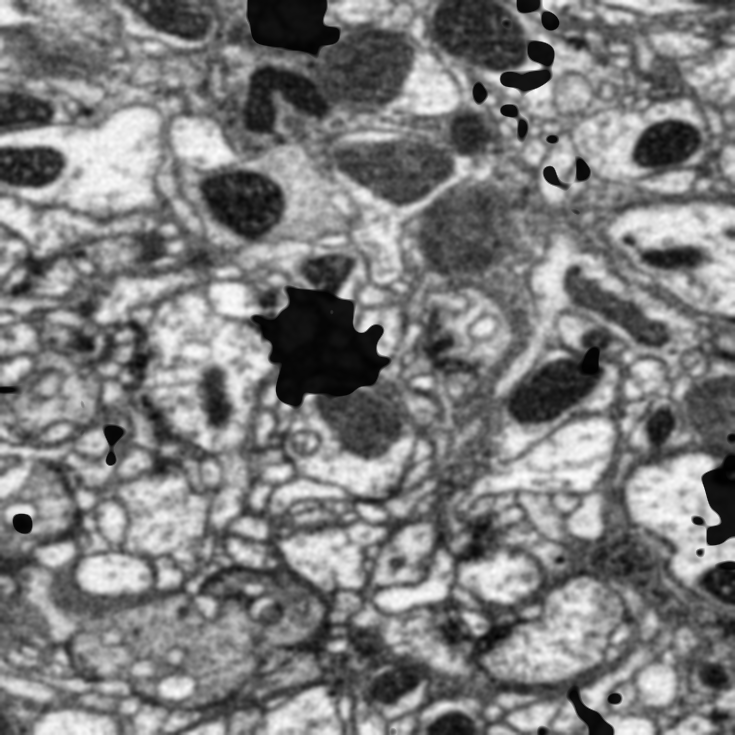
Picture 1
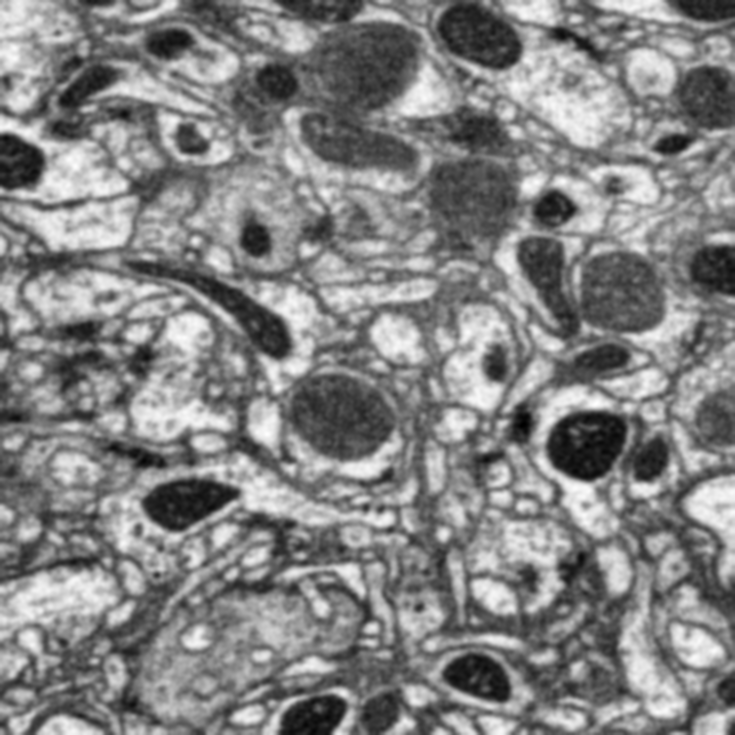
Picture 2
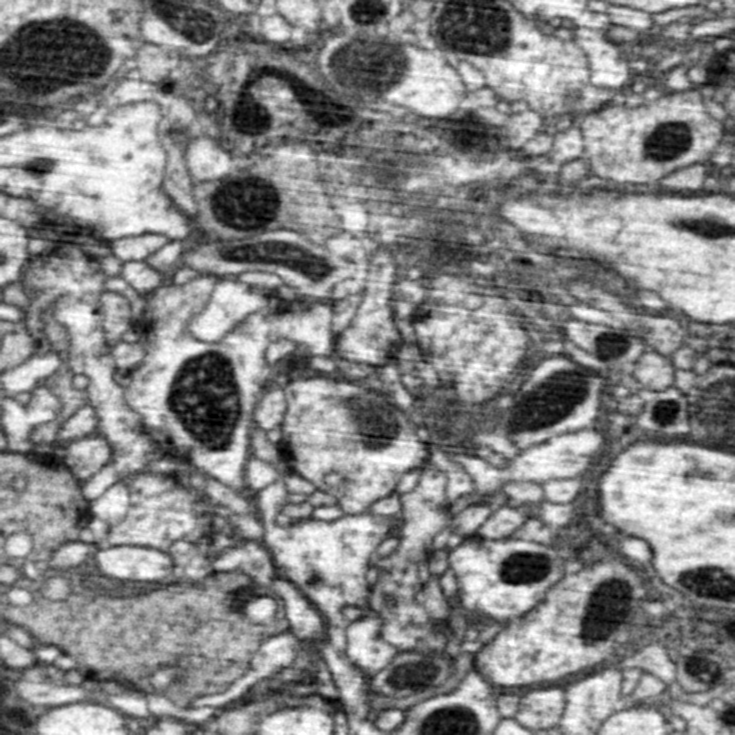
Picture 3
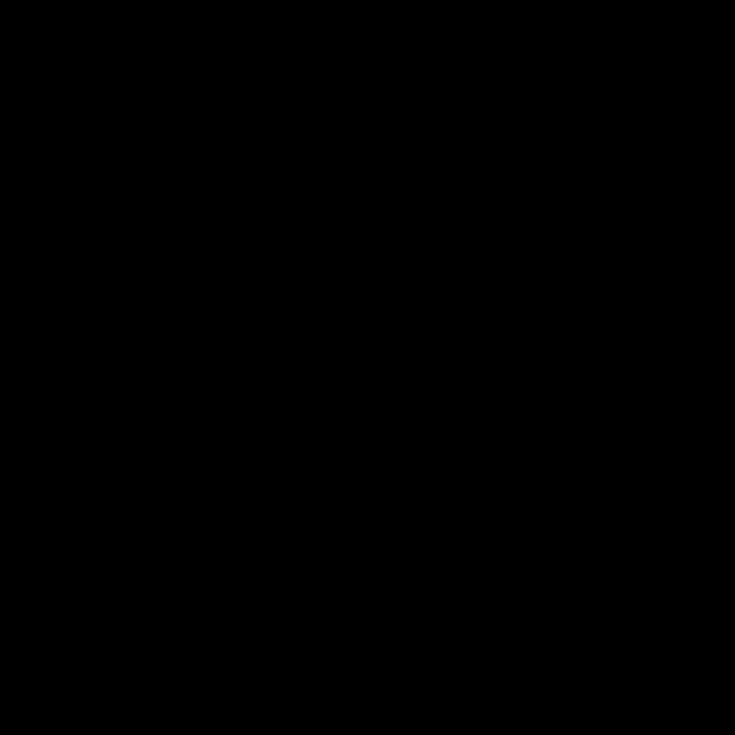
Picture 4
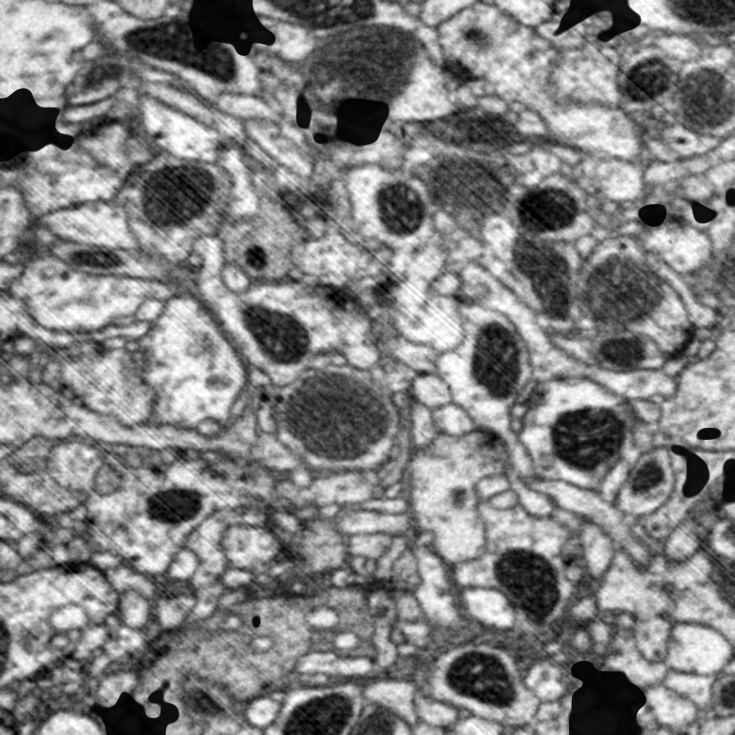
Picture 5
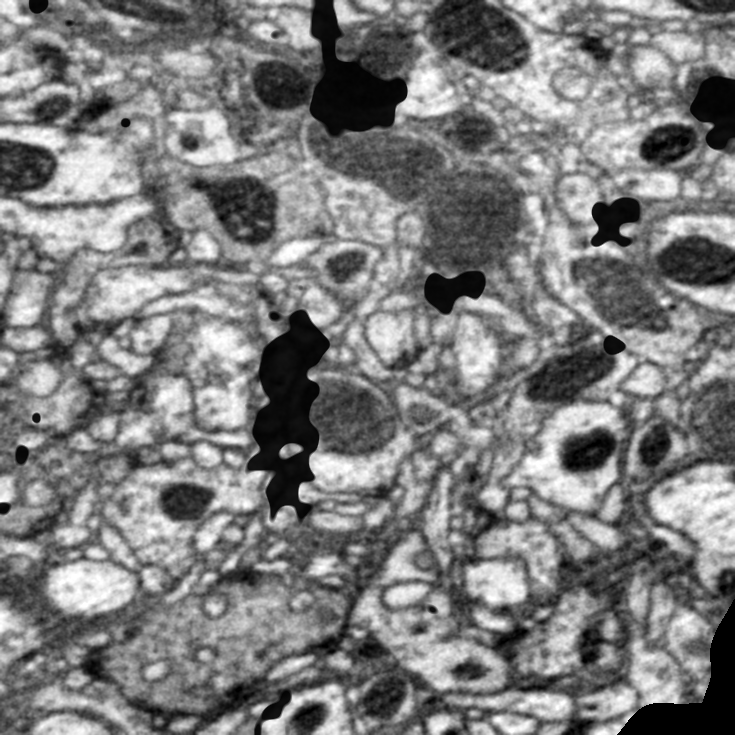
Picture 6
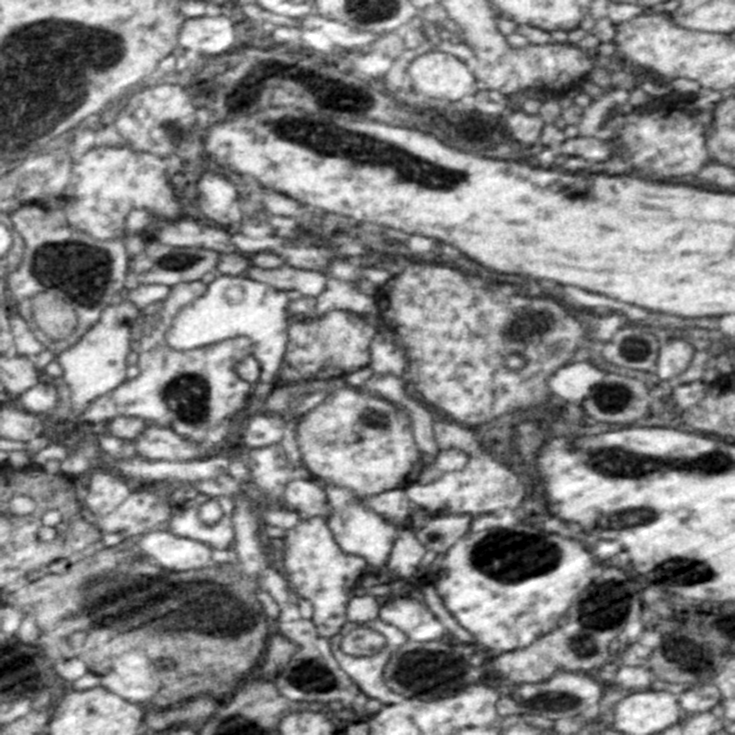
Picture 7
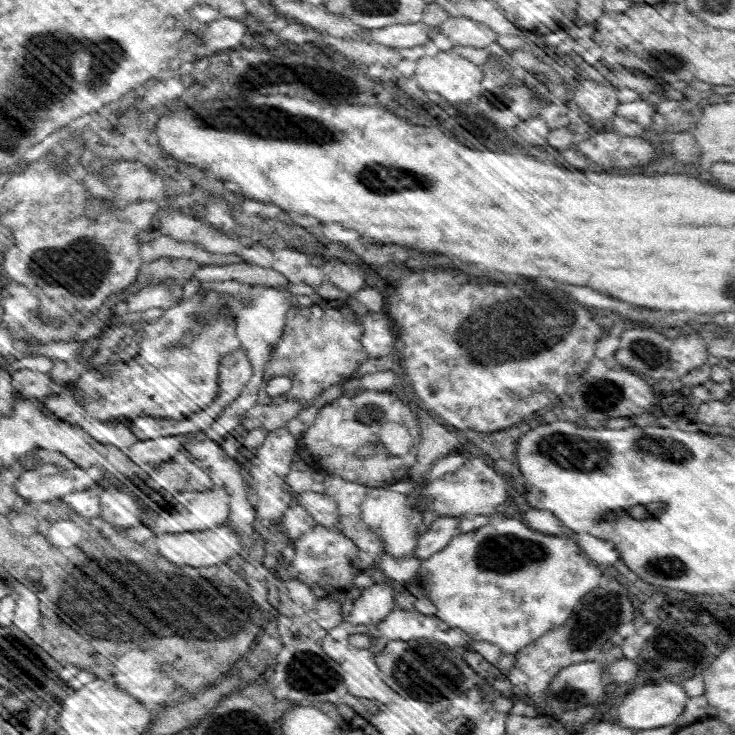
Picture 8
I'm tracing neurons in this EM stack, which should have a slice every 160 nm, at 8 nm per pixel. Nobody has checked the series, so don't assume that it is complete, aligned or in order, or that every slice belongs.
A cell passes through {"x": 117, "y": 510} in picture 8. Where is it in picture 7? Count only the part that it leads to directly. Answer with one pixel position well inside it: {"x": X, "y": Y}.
{"x": 106, "y": 492}

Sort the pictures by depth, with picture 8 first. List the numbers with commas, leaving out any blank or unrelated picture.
8, 7, 3, 1, 6, 2, 5

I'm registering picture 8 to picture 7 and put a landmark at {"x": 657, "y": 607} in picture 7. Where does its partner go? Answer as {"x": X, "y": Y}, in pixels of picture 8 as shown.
{"x": 657, "y": 607}

